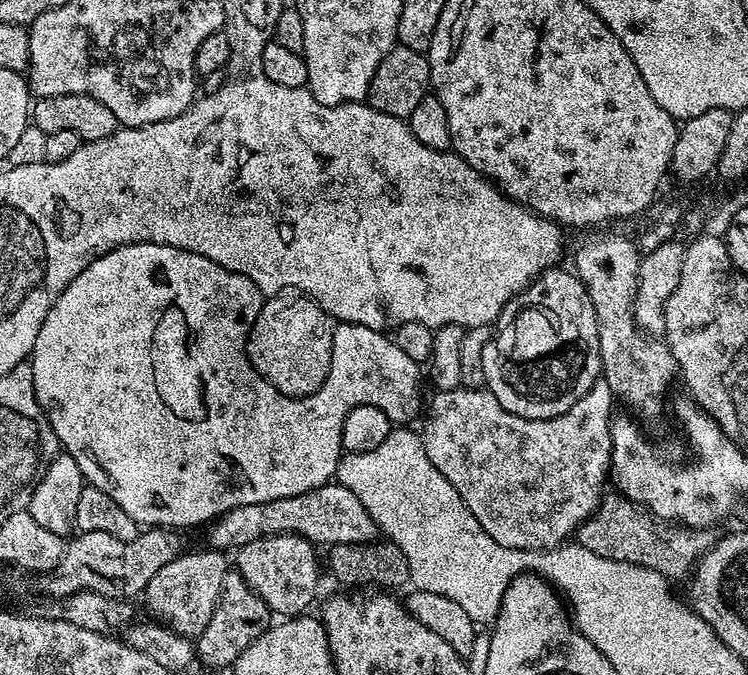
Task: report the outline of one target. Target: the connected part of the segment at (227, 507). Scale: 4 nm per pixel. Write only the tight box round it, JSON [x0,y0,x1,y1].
[30,244,421,530]

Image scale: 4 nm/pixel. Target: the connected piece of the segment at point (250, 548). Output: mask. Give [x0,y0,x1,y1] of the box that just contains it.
[234,536,320,618]

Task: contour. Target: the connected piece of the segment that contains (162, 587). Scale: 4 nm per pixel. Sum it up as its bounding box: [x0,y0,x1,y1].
[142,550,230,638]

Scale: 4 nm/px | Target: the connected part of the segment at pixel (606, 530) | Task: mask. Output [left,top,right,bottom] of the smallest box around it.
[578,494,713,577]

